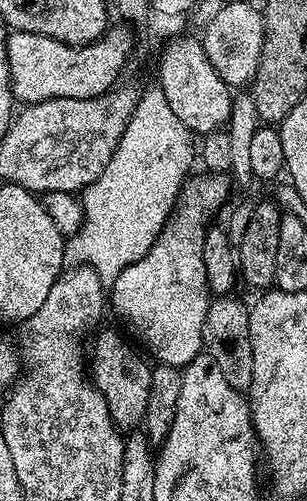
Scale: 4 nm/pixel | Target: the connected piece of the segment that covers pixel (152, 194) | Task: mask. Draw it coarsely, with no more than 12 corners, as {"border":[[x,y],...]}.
{"border":[[142,92],[80,198],[74,262],[112,283],[190,176],[191,131]]}

